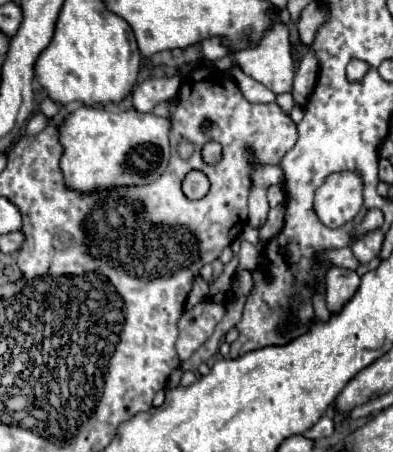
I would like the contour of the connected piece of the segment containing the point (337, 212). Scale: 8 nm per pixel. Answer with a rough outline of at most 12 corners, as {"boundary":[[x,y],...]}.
{"boundary":[[357,172],[327,176],[315,194],[315,212],[337,228],[363,204]]}

